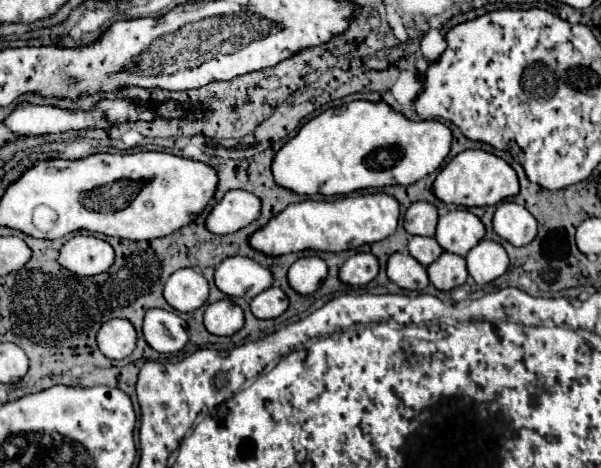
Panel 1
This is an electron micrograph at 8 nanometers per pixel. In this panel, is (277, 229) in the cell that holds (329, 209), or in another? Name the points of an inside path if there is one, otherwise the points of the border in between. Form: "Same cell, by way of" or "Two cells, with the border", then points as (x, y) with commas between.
Same cell, by way of (306, 234)

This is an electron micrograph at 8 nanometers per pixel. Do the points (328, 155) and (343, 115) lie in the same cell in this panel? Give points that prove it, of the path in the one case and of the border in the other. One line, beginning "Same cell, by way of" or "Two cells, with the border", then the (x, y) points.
Same cell, by way of (332, 134)

